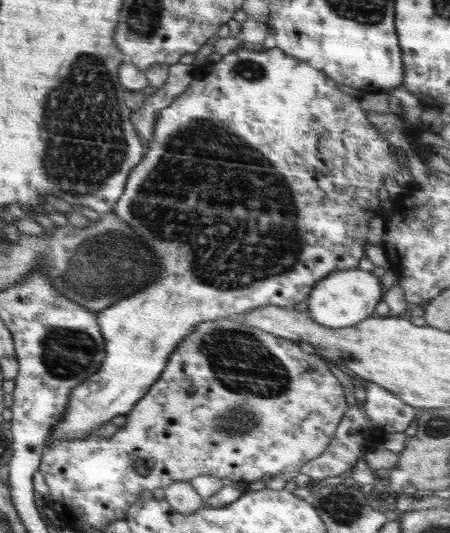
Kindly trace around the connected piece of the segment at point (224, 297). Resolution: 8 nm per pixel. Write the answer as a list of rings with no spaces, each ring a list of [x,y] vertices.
[[[278,48],[261,51],[236,49],[223,55],[216,63],[205,64],[195,69],[194,79],[188,89],[176,96],[168,107],[159,111],[152,137],[143,158],[134,169],[131,169],[124,191],[112,212],[118,215],[118,219],[124,219],[124,223],[130,225],[138,233],[138,237],[146,243],[146,247],[156,259],[158,273],[150,283],[146,283],[146,286],[96,315],[101,335],[105,340],[106,358],[98,372],[72,391],[66,413],[62,421],[54,427],[54,433],[48,437],[46,443],[84,438],[92,432],[97,433],[98,428],[110,422],[112,417],[130,412],[167,367],[176,346],[188,338],[200,323],[241,315],[266,305],[293,307],[306,299],[316,283],[326,275],[330,275],[332,271],[358,268],[360,259],[367,257],[364,246],[368,243],[366,241],[366,235],[370,231],[368,223],[370,219],[381,214],[378,189],[384,186],[386,175],[400,175],[402,169],[408,167],[406,151],[397,146],[398,150],[394,150],[395,144],[390,143],[374,125],[368,122],[367,115],[360,106],[360,99],[338,90],[336,82],[324,72],[309,63],[304,63],[304,60],[300,61],[286,55]]]

